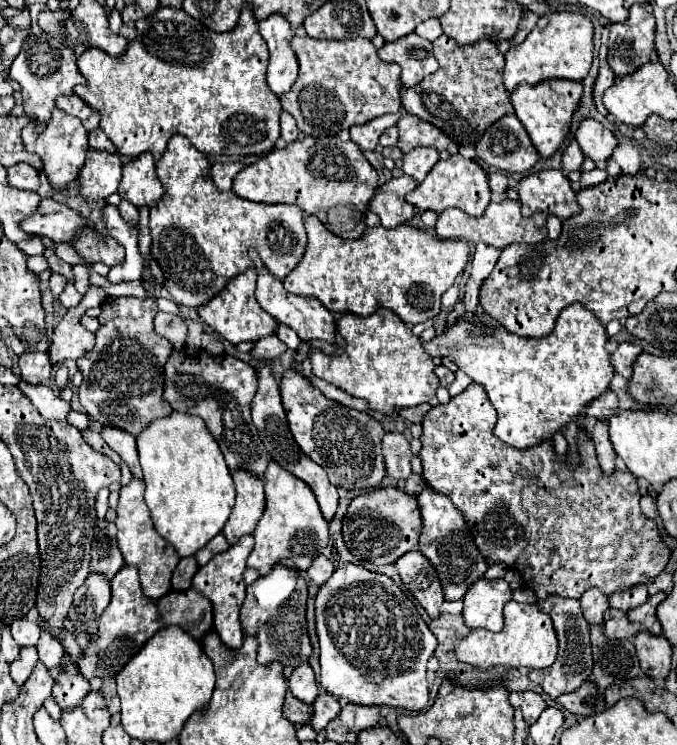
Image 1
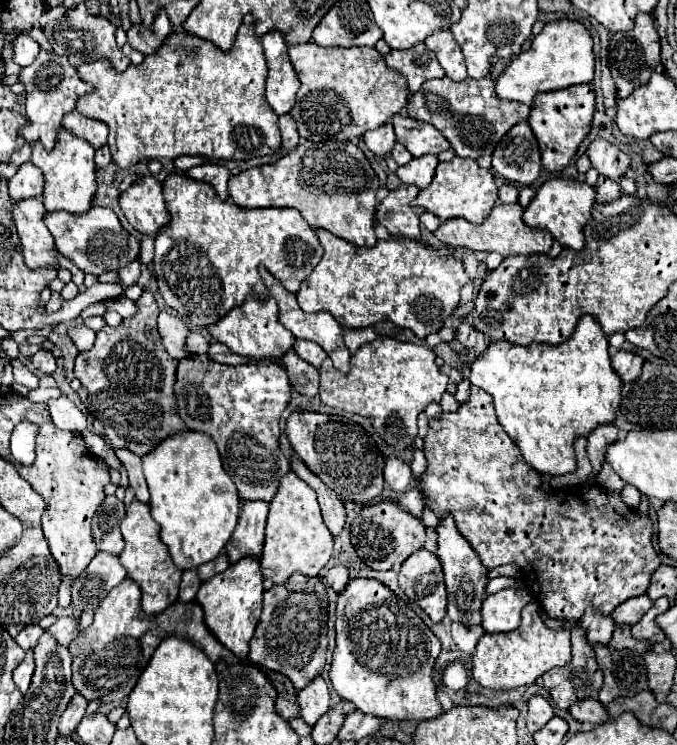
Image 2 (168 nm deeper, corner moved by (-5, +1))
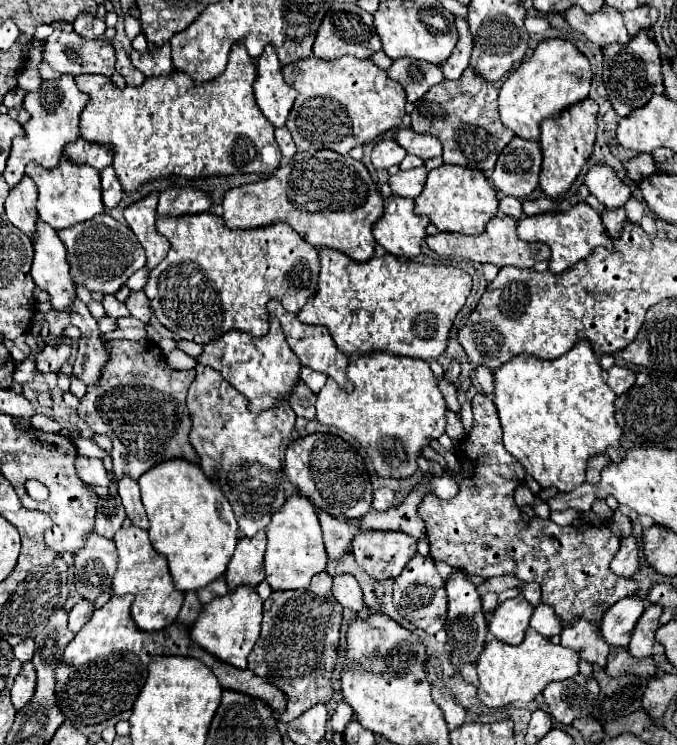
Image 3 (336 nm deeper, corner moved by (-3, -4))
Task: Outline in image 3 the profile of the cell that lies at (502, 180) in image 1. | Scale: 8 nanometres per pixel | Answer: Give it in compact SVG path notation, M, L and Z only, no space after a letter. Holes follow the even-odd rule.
M502 197L500 199L500 211L504 215L510 215L510 217L516 219L522 213L522 203L518 199L514 199L514 197Z

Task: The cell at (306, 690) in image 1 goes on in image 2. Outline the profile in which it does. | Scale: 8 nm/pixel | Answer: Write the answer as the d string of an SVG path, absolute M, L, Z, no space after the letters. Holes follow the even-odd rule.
M318 676L306 690L298 692L298 706L300 706L300 718L308 724L314 726L322 714L328 712L330 696L328 696L328 686L326 682Z

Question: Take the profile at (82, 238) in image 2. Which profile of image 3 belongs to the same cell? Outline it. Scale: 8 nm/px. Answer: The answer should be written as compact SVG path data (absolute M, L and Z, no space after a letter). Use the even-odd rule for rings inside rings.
M100 213L92 217L88 223L78 223L68 231L58 231L58 235L68 251L72 281L76 285L86 287L88 291L116 293L132 273L146 265L144 247L140 247L140 241L132 233L132 229L116 221L108 213Z

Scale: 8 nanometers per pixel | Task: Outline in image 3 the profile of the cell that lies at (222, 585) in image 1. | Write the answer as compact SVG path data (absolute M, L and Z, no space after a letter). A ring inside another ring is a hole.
M236 587L222 597L206 603L190 629L190 637L208 653L216 655L220 661L226 661L238 669L246 669L246 657L252 651L260 635L262 623L262 599L258 597L256 587Z

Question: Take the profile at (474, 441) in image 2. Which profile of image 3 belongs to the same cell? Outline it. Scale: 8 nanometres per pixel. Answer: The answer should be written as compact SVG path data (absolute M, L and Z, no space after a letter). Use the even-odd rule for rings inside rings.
M484 393L474 395L472 399L474 425L472 431L458 443L458 469L444 469L446 475L458 483L458 493L452 499L440 499L438 495L426 493L418 505L418 513L426 523L426 533L430 541L430 557L434 561L444 561L452 569L464 569L470 575L480 575L482 579L498 577L498 575L514 575L520 581L534 581L542 589L542 601L556 611L556 617L564 627L574 623L576 619L586 621L602 621L608 607L612 607L618 599L634 595L638 591L638 583L634 579L620 577L610 571L610 561L620 549L620 537L612 533L608 525L590 525L586 531L576 527L560 527L550 519L524 519L520 507L514 503L514 491L524 483L526 473L512 455L508 455L502 443L502 427L498 419L498 411L492 399Z

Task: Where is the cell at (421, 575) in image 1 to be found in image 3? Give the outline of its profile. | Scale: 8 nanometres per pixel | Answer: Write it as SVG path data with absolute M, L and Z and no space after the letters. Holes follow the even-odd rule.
M414 555L408 561L408 567L404 567L404 571L396 577L396 581L394 581L394 605L404 619L408 619L412 625L416 625L418 629L422 629L430 635L438 633L444 627L446 607L448 607L446 589L444 589L444 579L436 571L436 565L430 557Z

